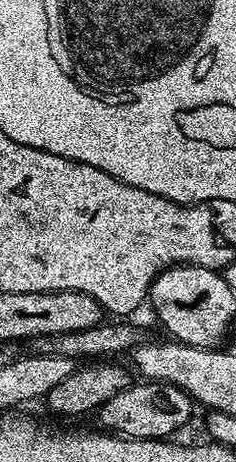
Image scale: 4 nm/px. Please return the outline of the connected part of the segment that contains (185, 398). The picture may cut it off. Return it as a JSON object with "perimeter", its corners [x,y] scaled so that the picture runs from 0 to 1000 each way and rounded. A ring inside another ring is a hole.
{"perimeter":[[[597,823],[593,833],[547,831],[483,864],[407,887],[403,909],[424,909],[419,926],[441,933],[487,931],[496,939],[585,955],[669,955],[725,948],[814,903],[822,870],[809,851],[699,825]]]}

